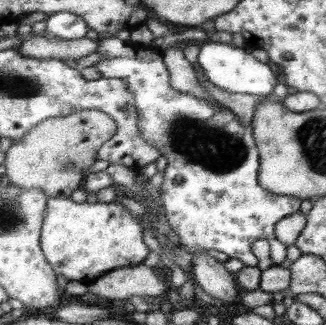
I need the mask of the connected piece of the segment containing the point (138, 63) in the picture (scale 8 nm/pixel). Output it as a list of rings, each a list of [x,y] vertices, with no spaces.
[[[96,39],[96,53],[103,58],[92,67],[102,78],[115,78],[125,83],[127,91],[133,95],[132,108],[135,109],[139,133],[147,144],[154,146],[167,163],[159,191],[155,193],[154,205],[159,209],[161,220],[172,228],[178,236],[180,248],[185,252],[196,250],[217,250],[227,258],[237,258],[243,266],[255,267],[257,259],[251,253],[255,240],[267,240],[270,246],[270,259],[277,265],[285,259],[286,246],[275,239],[275,222],[296,213],[299,200],[293,197],[270,194],[258,182],[258,147],[251,134],[252,126],[239,124],[237,116],[226,107],[207,104],[191,94],[177,92],[169,86],[169,72],[161,60],[161,54],[154,48],[135,50],[123,40]]]

